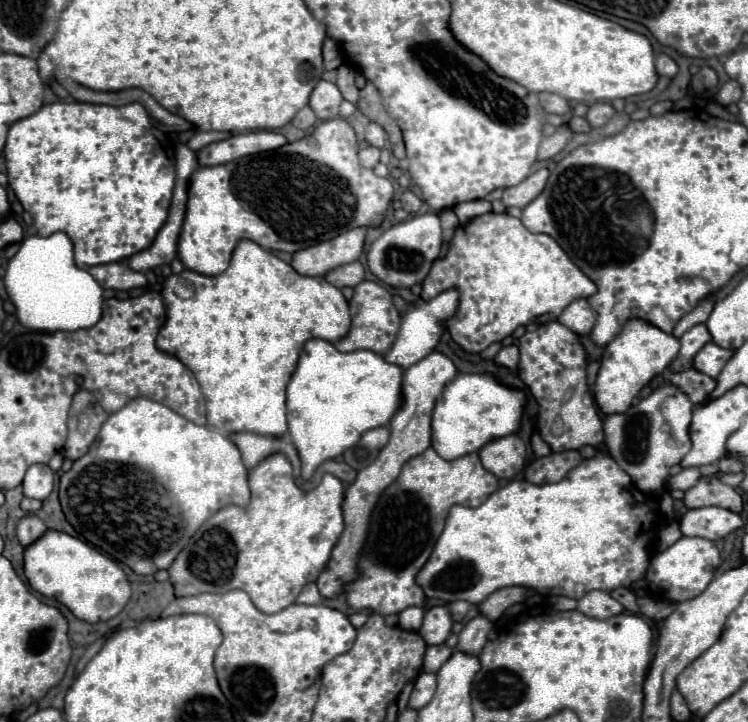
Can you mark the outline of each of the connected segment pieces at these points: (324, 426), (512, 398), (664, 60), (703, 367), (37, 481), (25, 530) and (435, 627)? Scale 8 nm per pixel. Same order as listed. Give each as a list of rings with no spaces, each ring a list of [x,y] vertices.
[[[308,340],[304,344],[304,352],[300,354],[300,360],[296,364],[296,370],[290,378],[290,382],[286,384],[286,432],[282,435],[288,435],[288,439],[292,439],[292,444],[296,446],[298,454],[300,454],[300,460],[302,460],[302,478],[304,480],[310,480],[312,474],[316,472],[316,468],[326,462],[326,460],[332,460],[340,454],[344,454],[348,448],[352,448],[360,436],[372,428],[378,428],[378,426],[386,426],[390,422],[390,418],[394,416],[396,408],[400,408],[400,388],[402,388],[402,368],[396,368],[394,364],[388,364],[382,356],[370,352],[370,350],[356,350],[356,352],[348,352],[348,354],[342,354],[338,352],[330,342],[326,340]]]
[[[460,374],[444,388],[444,396],[436,400],[432,412],[432,448],[444,460],[478,452],[486,442],[518,430],[524,402],[524,392],[498,384],[490,374]]]
[[[658,56],[656,58],[656,72],[658,72],[658,76],[668,76],[668,78],[672,78],[676,72],[678,72],[678,66],[674,64],[674,60],[672,58],[668,58],[668,56]]]
[[[708,342],[692,360],[692,366],[694,370],[706,374],[706,376],[712,376],[716,378],[718,372],[722,370],[722,366],[728,362],[728,358],[732,356],[732,350],[726,350],[726,348],[720,348],[716,346],[714,342]]]
[[[34,464],[32,468],[28,468],[22,482],[24,496],[44,500],[50,496],[52,488],[54,488],[54,472],[46,464]]]
[[[26,514],[26,516],[18,522],[16,534],[18,534],[20,544],[22,544],[22,546],[28,546],[28,544],[32,544],[34,540],[38,540],[46,530],[48,530],[46,524],[44,524],[36,514]]]
[[[432,606],[424,614],[424,624],[420,626],[420,636],[426,644],[444,644],[452,632],[452,612],[448,606]]]

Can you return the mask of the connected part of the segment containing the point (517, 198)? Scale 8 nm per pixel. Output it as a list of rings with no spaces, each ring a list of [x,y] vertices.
[[[540,168],[534,174],[530,174],[522,184],[512,186],[512,188],[506,188],[500,200],[502,200],[504,206],[524,208],[524,206],[528,206],[544,190],[546,180],[548,180],[548,170],[546,168]]]

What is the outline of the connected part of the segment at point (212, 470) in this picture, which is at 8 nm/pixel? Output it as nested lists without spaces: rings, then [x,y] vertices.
[[[136,398],[130,400],[122,410],[114,412],[108,416],[108,420],[102,424],[100,434],[96,438],[96,442],[90,446],[90,450],[74,460],[72,468],[68,472],[62,474],[60,478],[60,504],[62,504],[62,512],[66,516],[66,520],[74,526],[74,530],[92,546],[96,546],[98,550],[102,550],[104,554],[112,556],[114,560],[130,566],[136,574],[154,574],[156,570],[168,568],[172,564],[172,560],[176,558],[176,554],[186,546],[186,542],[194,536],[194,532],[212,516],[216,514],[220,508],[224,506],[246,506],[250,502],[250,490],[248,490],[248,470],[244,468],[242,460],[240,460],[240,452],[236,448],[236,444],[232,444],[232,440],[228,436],[224,436],[222,432],[214,430],[214,428],[206,428],[206,426],[196,426],[190,420],[182,418],[180,414],[172,412],[170,408],[166,408],[160,402],[148,400],[148,398]]]

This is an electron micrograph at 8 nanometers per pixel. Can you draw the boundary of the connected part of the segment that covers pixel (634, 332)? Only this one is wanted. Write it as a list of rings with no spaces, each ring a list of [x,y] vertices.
[[[630,320],[622,332],[604,348],[602,364],[594,382],[594,396],[596,404],[604,414],[622,414],[630,408],[636,394],[664,368],[668,368],[674,358],[678,356],[680,342],[672,334],[662,332],[660,328],[644,322],[644,320]]]

